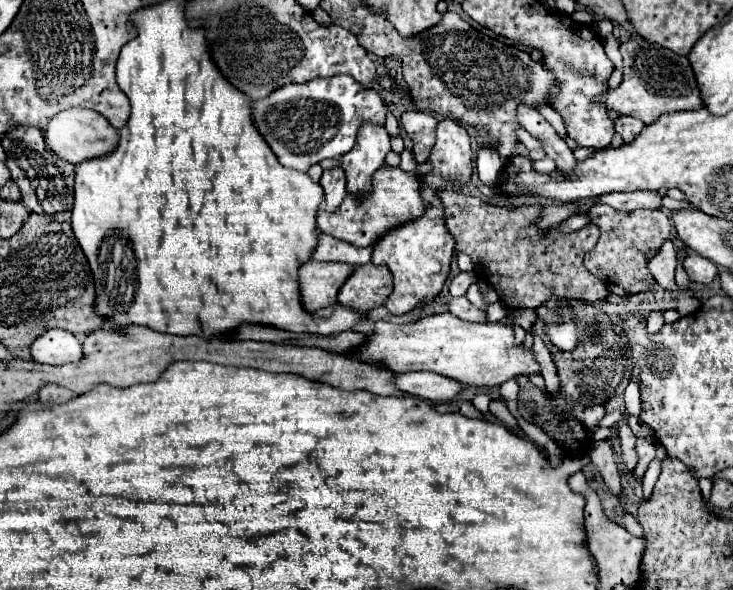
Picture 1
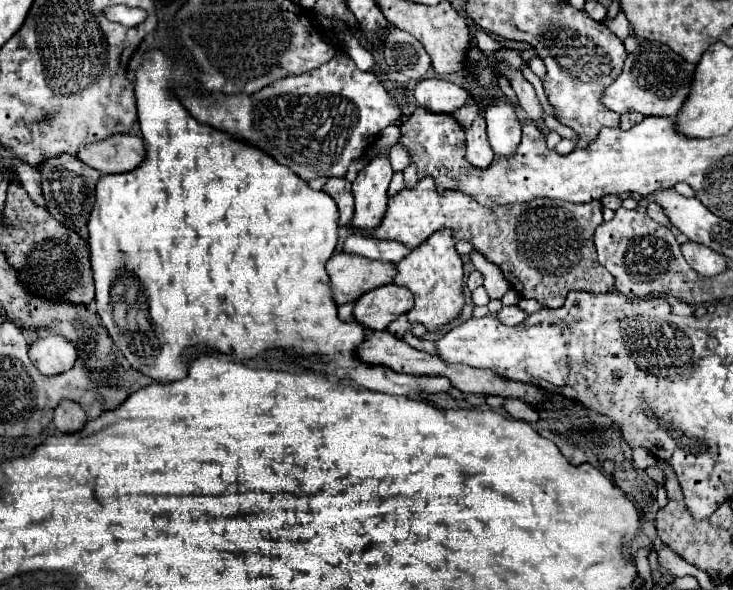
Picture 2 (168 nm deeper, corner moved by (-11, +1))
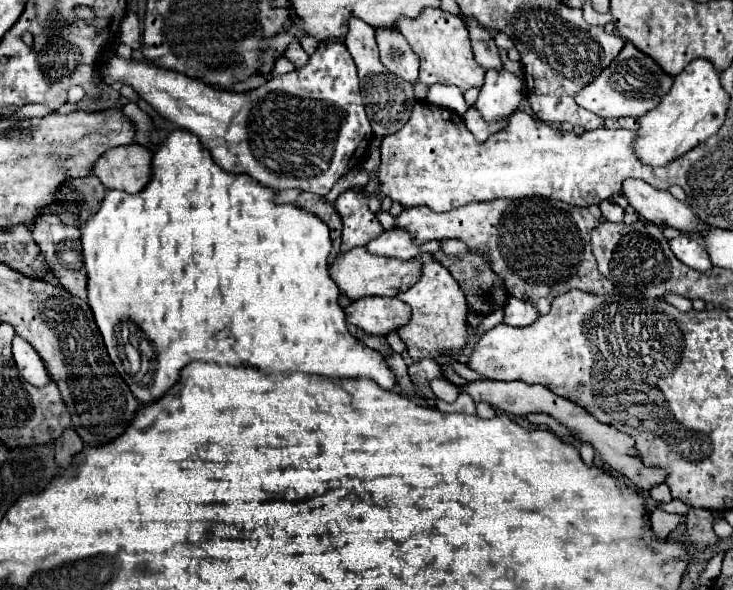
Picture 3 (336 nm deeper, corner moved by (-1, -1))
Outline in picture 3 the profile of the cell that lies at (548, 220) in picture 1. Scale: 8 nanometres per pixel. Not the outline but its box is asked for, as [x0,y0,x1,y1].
[601,201,623,221]

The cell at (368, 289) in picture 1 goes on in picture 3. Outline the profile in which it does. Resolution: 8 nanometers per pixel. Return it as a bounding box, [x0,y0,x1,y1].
[345,297,411,335]

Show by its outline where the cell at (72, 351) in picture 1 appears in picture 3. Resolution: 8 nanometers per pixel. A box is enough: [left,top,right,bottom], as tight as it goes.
[13,335,51,387]

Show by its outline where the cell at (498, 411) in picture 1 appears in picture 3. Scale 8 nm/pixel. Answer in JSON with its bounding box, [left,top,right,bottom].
[443,393,477,415]

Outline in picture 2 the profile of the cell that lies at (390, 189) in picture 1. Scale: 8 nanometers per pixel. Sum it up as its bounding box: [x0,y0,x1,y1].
[371,177,615,309]

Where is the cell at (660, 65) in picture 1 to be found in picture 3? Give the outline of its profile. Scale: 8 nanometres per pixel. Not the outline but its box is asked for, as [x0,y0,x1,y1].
[575,43,673,119]

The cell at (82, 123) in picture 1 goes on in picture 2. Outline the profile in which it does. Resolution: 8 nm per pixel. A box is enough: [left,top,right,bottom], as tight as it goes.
[79,135,145,175]

